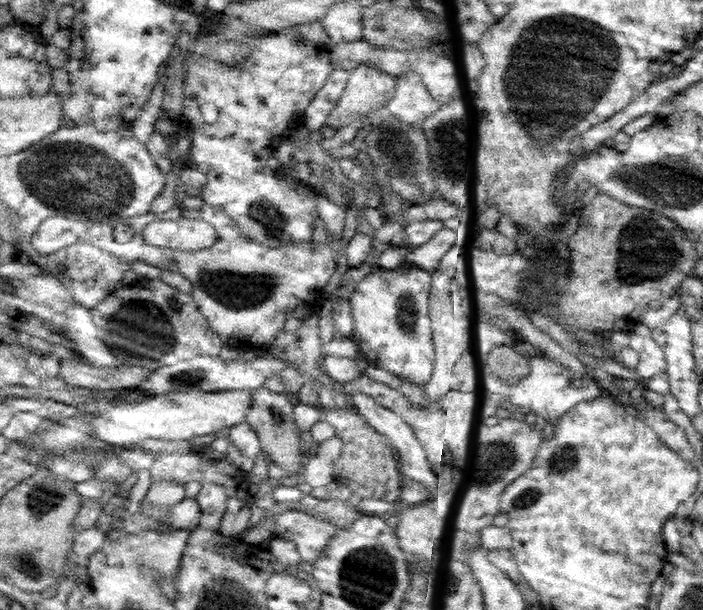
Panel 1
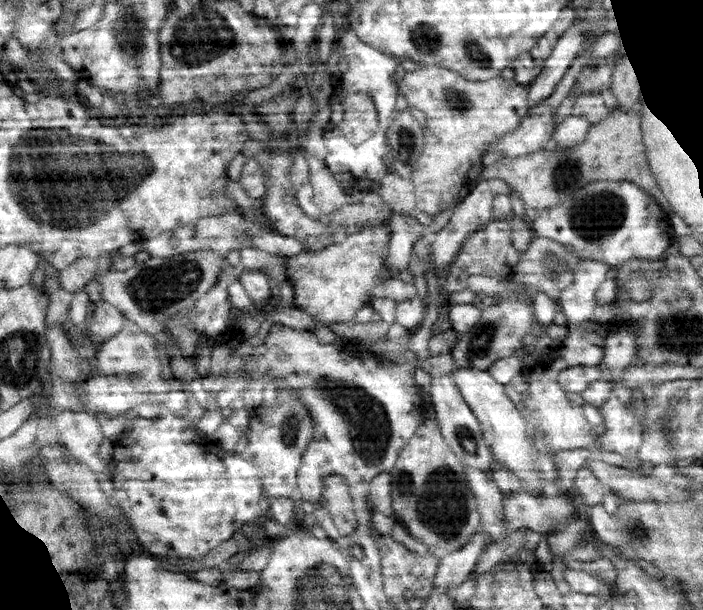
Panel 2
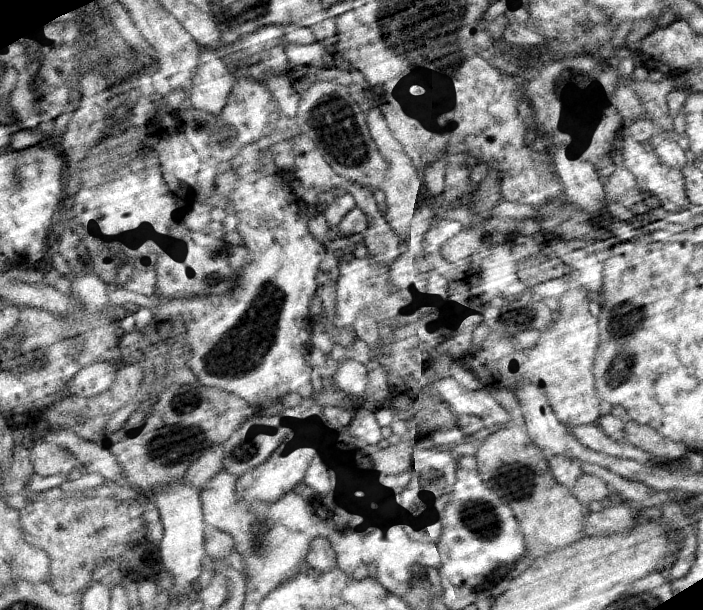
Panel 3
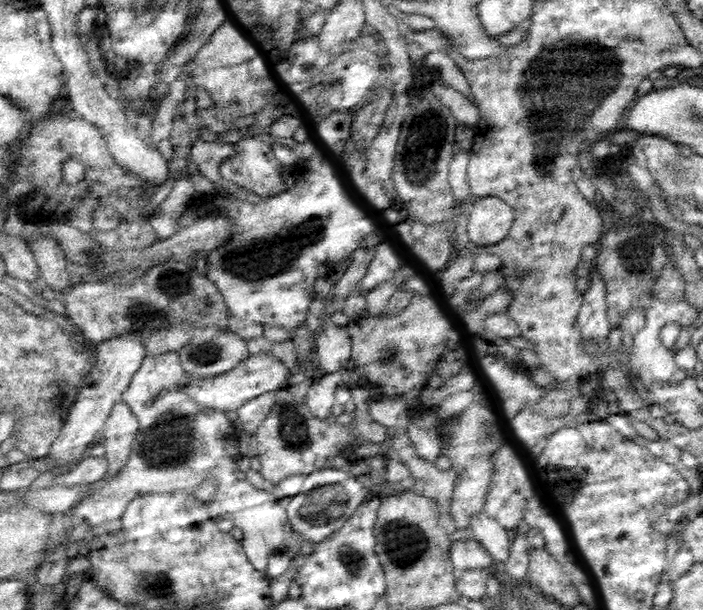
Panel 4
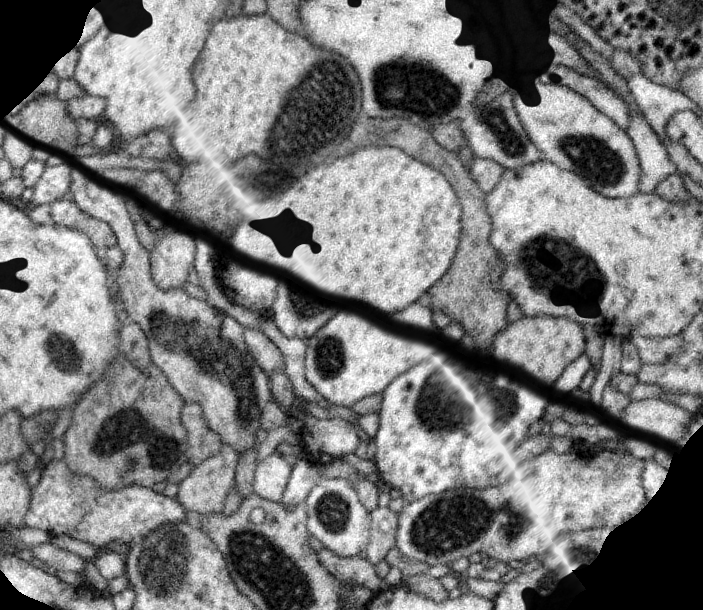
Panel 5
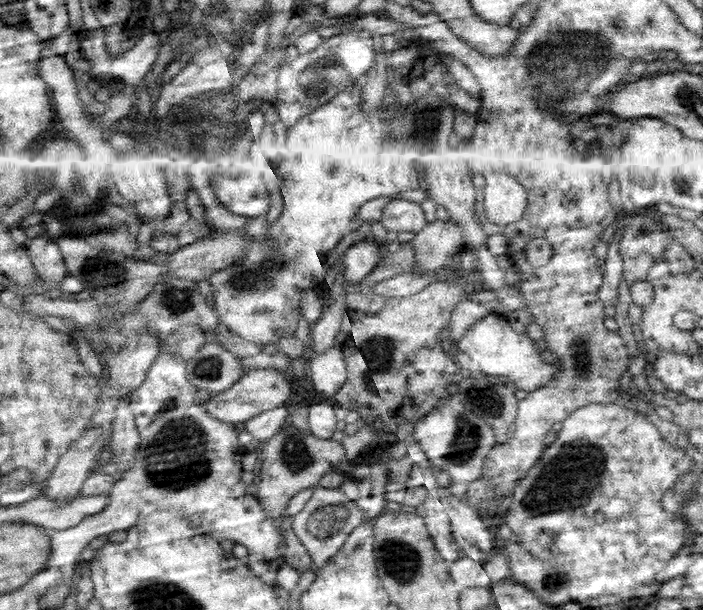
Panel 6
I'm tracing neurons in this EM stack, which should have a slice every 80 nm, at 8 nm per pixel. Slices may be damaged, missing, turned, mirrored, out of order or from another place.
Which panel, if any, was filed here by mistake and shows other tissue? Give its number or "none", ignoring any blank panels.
5

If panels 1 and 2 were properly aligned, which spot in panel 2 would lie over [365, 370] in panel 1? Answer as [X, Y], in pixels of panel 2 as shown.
[400, 284]

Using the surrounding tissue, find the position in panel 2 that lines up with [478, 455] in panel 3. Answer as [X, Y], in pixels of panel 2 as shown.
[534, 210]

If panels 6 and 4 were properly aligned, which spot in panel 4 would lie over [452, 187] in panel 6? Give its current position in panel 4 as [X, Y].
[434, 209]

